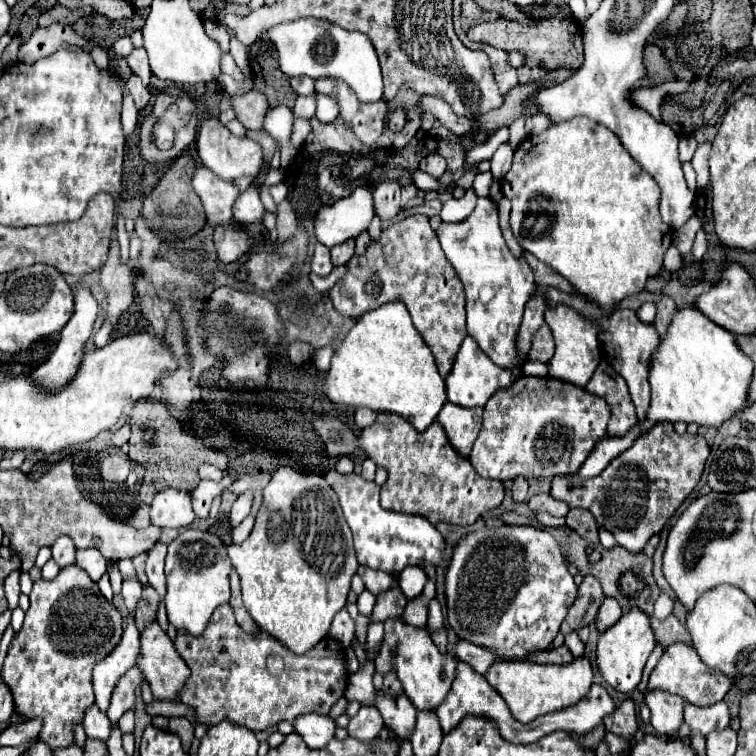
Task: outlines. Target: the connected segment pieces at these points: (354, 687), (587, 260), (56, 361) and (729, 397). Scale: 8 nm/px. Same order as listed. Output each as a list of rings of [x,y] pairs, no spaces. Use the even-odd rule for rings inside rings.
[[[368,653],[368,663],[364,669],[356,671],[354,675],[350,675],[348,679],[348,689],[346,689],[346,697],[350,701],[360,701],[362,705],[372,707],[372,703],[376,703],[376,689],[372,685],[372,675],[374,675],[374,655]]]
[[[572,119],[568,123],[552,125],[540,135],[526,137],[524,143],[514,153],[512,169],[502,179],[502,193],[504,193],[504,197],[508,197],[512,201],[512,213],[510,213],[512,233],[518,239],[518,243],[522,245],[522,249],[532,253],[534,257],[538,257],[542,263],[550,265],[562,277],[566,277],[580,295],[588,297],[590,301],[600,305],[604,311],[608,311],[608,305],[614,305],[614,303],[622,301],[624,297],[640,293],[644,289],[646,281],[650,277],[658,275],[660,269],[664,267],[664,253],[672,245],[672,229],[660,217],[660,189],[658,189],[656,181],[640,165],[636,165],[632,161],[632,157],[624,151],[622,143],[616,139],[616,135],[612,135],[612,131],[608,131],[606,127],[600,127],[598,123],[588,123],[588,119]]]
[[[78,287],[74,289],[74,315],[72,319],[64,325],[64,329],[60,331],[60,341],[58,341],[58,347],[56,351],[50,355],[50,359],[46,363],[42,363],[34,373],[32,377],[44,385],[46,389],[60,389],[62,383],[70,381],[70,377],[76,373],[78,365],[80,365],[80,359],[82,359],[82,347],[84,343],[88,341],[90,333],[92,333],[92,325],[94,325],[94,319],[96,319],[96,313],[98,313],[98,305],[96,305],[96,299],[92,297],[92,293],[86,289],[86,287]]]
[[[696,307],[680,309],[668,327],[668,333],[662,337],[658,351],[652,357],[650,365],[650,385],[652,385],[652,407],[648,409],[648,419],[642,425],[636,425],[634,431],[620,439],[604,439],[604,443],[596,443],[592,455],[584,461],[584,465],[568,475],[572,481],[586,481],[612,461],[612,457],[626,451],[636,435],[648,431],[652,423],[660,419],[668,421],[684,421],[698,423],[702,427],[720,427],[732,417],[740,415],[748,405],[748,393],[752,383],[754,363],[740,349],[736,337],[724,327],[712,323],[706,315],[702,315]]]

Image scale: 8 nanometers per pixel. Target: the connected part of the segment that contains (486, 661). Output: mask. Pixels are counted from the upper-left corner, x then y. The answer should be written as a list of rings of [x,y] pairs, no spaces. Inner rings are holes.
[[[460,641],[460,643],[458,643],[456,655],[458,655],[462,661],[466,661],[474,671],[478,671],[480,675],[486,675],[488,669],[490,669],[494,663],[502,661],[498,653],[494,653],[494,651],[486,649],[486,647],[478,647],[478,645],[474,645],[474,643],[468,643],[468,641]]]

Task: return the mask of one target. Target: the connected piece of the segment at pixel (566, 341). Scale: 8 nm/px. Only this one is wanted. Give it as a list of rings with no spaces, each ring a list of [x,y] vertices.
[[[564,304],[549,307],[545,313],[545,319],[556,341],[556,353],[554,353],[554,359],[548,363],[548,375],[584,387],[600,363],[596,325],[586,321],[579,311]]]

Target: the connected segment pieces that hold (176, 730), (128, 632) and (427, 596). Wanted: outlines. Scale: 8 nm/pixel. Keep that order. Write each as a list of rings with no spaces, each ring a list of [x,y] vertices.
[[[154,717],[154,725],[156,725],[158,729],[172,731],[174,735],[180,735],[182,747],[184,747],[184,751],[188,753],[190,743],[192,743],[192,739],[194,739],[194,727],[190,725],[190,721],[188,721],[186,717],[172,717],[172,719],[168,719],[168,717]]]
[[[130,615],[128,625],[124,627],[122,641],[118,643],[116,651],[108,655],[108,659],[102,659],[94,667],[94,693],[96,693],[96,705],[102,713],[108,711],[110,707],[110,697],[114,691],[114,685],[118,679],[136,665],[140,655],[140,633],[134,625],[134,617]]]
[[[428,581],[428,585],[426,585],[424,591],[422,591],[422,595],[418,595],[418,597],[414,597],[414,599],[408,601],[408,605],[406,605],[406,609],[404,609],[404,615],[402,615],[402,619],[404,619],[406,623],[412,623],[412,625],[416,625],[416,627],[420,627],[420,625],[424,627],[424,625],[426,625],[428,603],[430,603],[436,595],[435,588],[435,583]]]

